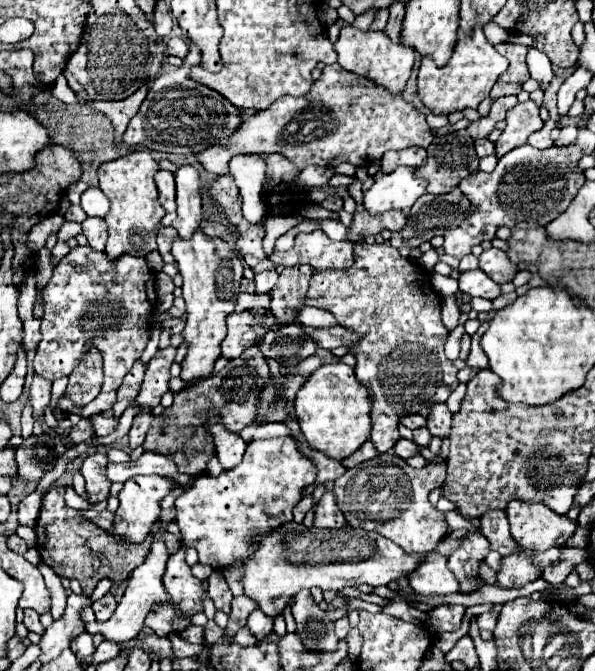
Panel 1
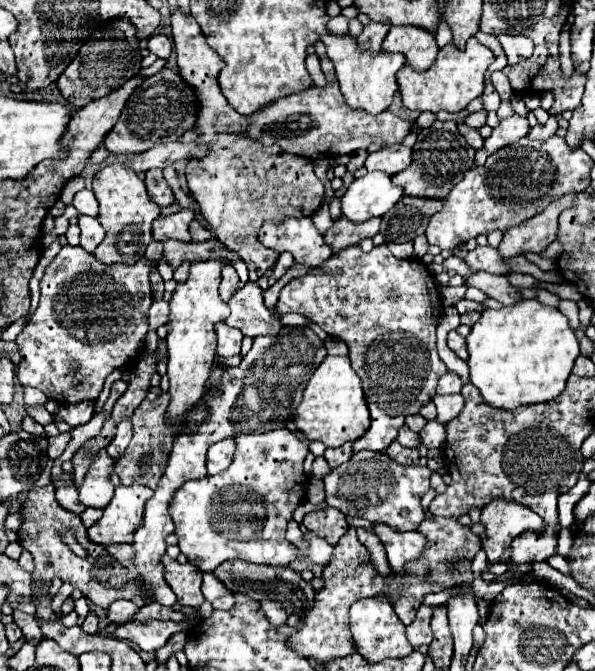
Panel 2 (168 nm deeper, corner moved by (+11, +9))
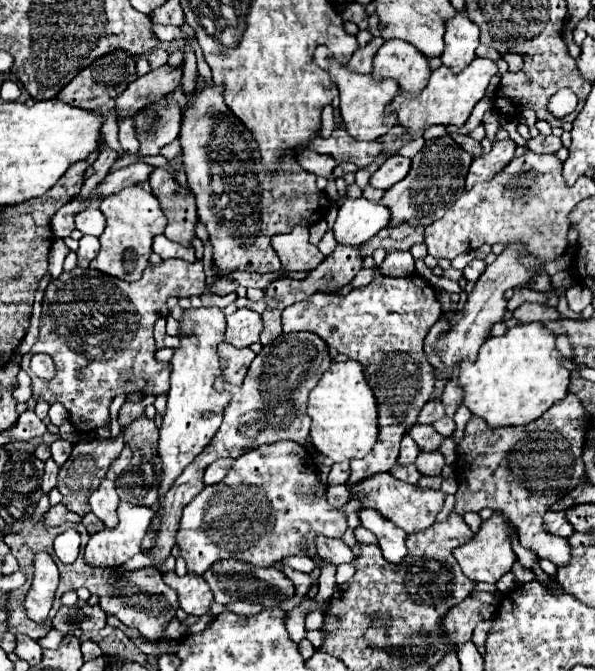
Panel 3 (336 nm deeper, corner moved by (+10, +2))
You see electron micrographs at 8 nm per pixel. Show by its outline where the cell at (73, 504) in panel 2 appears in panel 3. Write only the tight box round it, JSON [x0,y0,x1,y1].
[44,505,82,527]

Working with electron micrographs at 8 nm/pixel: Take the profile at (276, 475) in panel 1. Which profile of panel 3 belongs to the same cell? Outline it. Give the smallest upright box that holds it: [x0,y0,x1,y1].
[176,441,346,573]

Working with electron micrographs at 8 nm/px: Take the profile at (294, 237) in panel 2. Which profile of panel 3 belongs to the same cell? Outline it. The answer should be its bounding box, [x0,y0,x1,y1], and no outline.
[272,225,324,271]

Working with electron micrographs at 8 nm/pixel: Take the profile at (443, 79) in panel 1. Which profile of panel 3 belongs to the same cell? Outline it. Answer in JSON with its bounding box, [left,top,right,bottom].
[390,57,498,129]

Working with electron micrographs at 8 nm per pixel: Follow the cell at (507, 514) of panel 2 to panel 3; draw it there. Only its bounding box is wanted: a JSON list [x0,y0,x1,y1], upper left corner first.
[454,515,516,583]

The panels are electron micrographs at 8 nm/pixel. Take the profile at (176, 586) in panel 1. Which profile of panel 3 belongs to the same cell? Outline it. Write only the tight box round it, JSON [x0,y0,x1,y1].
[164,571,214,617]

